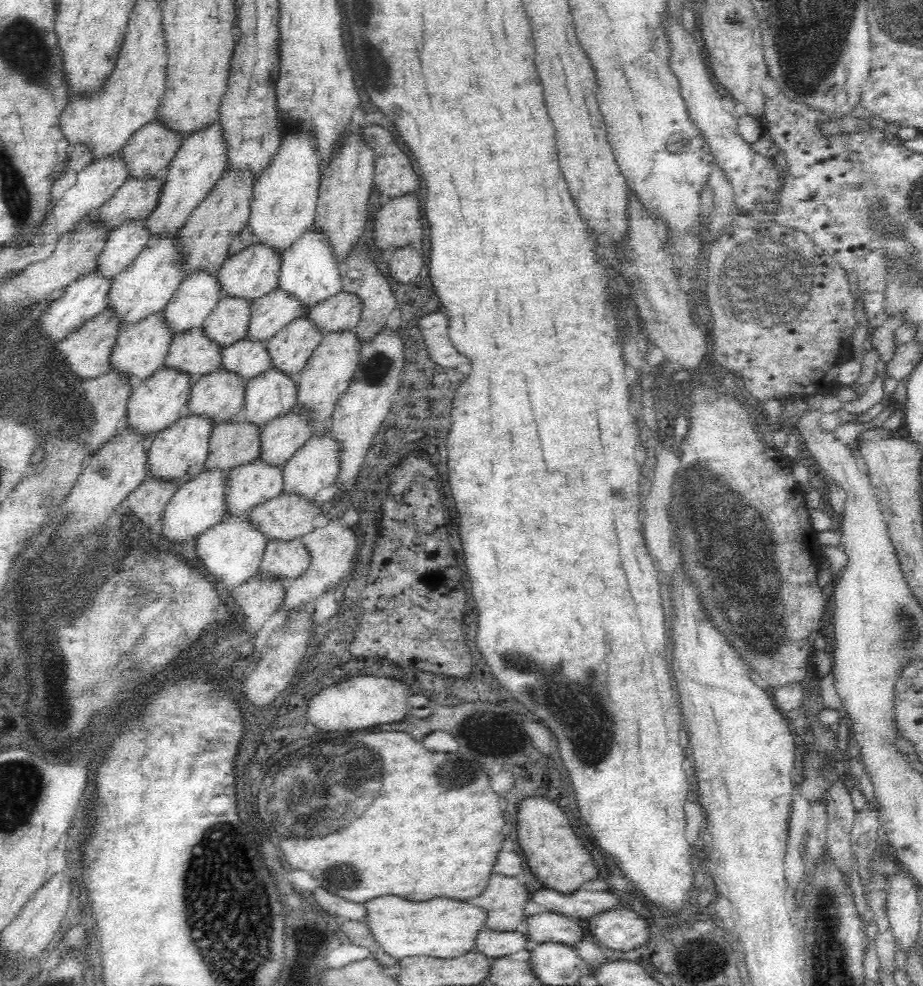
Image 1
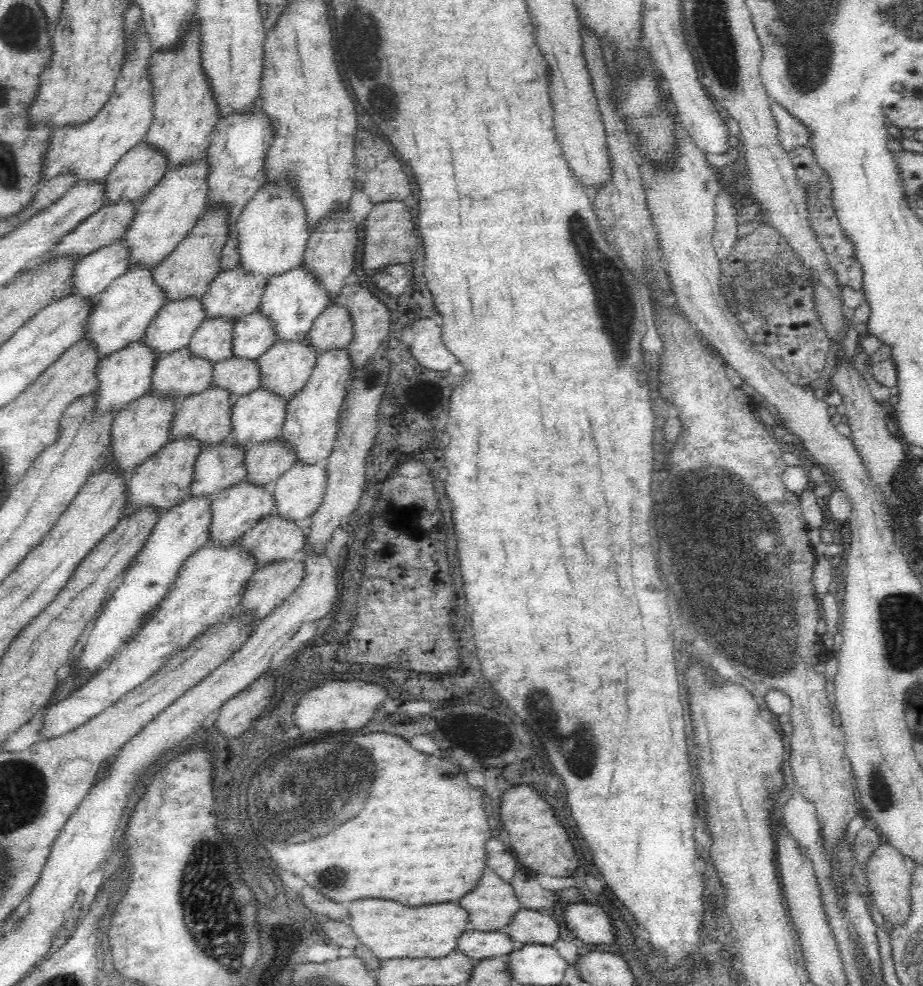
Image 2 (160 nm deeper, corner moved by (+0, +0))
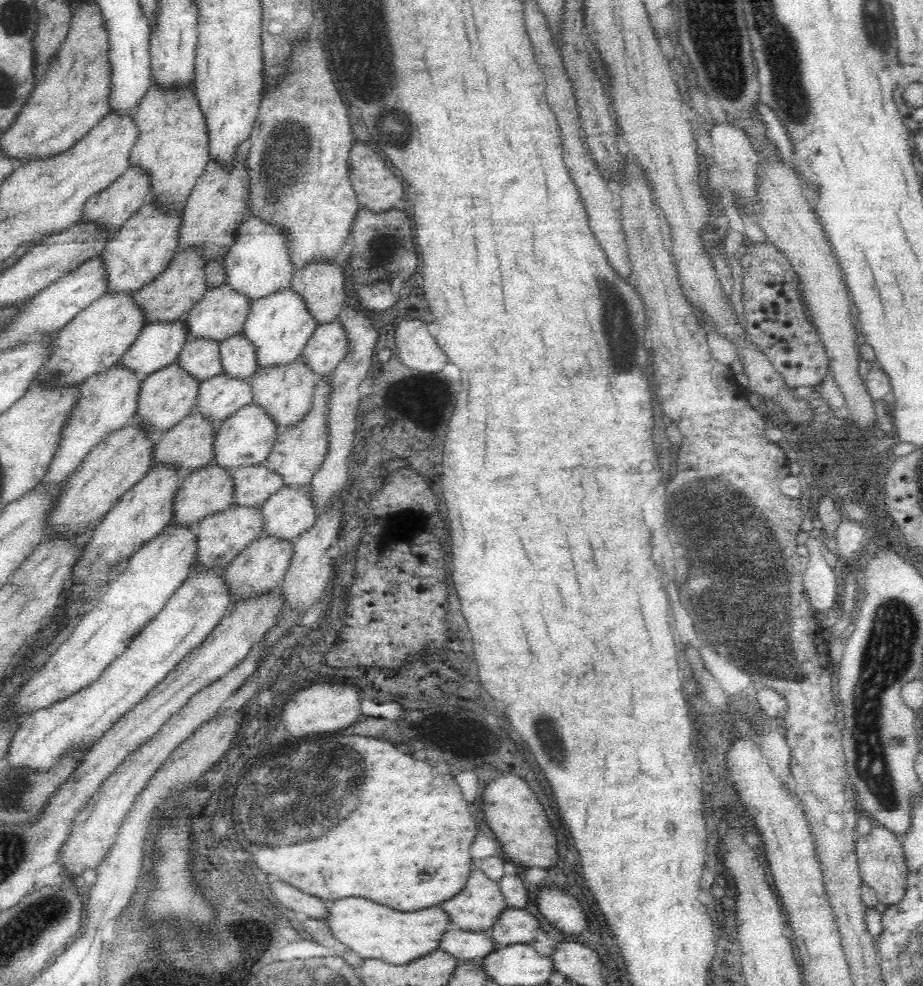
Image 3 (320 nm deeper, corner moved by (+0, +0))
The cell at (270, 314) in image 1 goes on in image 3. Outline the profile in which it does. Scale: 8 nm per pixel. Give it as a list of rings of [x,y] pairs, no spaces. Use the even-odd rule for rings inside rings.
[[[242,333],[235,334],[218,344],[222,373],[236,379],[250,378],[256,372],[254,345]]]

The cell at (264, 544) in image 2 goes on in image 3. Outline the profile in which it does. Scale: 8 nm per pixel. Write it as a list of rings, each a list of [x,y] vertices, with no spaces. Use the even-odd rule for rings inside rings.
[[[263,534],[242,550],[222,572],[222,581],[230,594],[230,608],[240,601],[270,594],[279,588],[292,560],[292,546],[293,543],[290,541],[282,541],[278,537]]]

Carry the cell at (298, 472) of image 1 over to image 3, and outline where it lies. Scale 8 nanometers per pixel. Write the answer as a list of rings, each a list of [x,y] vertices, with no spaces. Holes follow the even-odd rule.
[[[283,485],[260,507],[260,516],[262,517],[263,534],[294,543],[301,534],[314,526],[317,512],[312,505],[308,486],[296,489]]]

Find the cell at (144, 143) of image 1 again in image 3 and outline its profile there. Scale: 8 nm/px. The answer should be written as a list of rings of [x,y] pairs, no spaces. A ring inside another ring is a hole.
[[[128,167],[113,185],[88,198],[79,222],[84,225],[96,225],[104,233],[108,233],[108,236],[112,236],[142,205],[148,202],[149,193],[148,173],[144,173],[140,167]]]

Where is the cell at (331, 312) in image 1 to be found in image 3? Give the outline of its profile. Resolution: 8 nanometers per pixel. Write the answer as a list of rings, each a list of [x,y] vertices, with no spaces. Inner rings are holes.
[[[338,321],[330,322],[324,326],[317,326],[301,352],[301,360],[308,365],[312,374],[316,375],[316,382],[324,377],[332,376],[334,369],[347,356],[348,339],[343,325]]]

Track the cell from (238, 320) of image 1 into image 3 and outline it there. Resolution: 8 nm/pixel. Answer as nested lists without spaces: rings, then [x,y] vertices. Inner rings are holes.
[[[208,339],[187,340],[176,362],[200,384],[222,373],[218,344]]]

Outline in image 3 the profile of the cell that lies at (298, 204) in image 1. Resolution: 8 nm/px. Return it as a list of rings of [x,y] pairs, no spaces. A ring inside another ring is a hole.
[[[248,217],[238,227],[236,240],[230,250],[222,257],[224,282],[229,290],[242,294],[254,303],[268,298],[290,286],[294,274],[288,257],[288,237],[274,225],[268,225],[256,217]]]

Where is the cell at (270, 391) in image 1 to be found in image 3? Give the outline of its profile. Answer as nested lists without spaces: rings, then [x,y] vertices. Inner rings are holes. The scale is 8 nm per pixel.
[[[253,402],[239,408],[231,417],[216,427],[212,442],[213,463],[231,472],[245,466],[262,465],[275,445],[279,433],[274,421]]]

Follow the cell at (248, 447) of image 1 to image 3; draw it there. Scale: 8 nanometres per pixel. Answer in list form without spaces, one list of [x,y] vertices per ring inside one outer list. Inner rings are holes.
[[[214,464],[190,473],[180,481],[172,498],[172,519],[170,525],[194,527],[203,518],[226,510],[232,505],[232,477],[228,470]]]

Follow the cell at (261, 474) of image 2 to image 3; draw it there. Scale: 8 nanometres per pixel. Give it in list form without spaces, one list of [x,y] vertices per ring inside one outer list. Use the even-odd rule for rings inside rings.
[[[265,464],[234,469],[232,477],[232,505],[261,507],[283,487],[282,477]]]

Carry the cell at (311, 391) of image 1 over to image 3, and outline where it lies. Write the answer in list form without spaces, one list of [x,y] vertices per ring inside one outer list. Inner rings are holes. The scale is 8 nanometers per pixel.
[[[324,377],[317,382],[314,389],[312,406],[302,421],[293,427],[279,430],[277,440],[267,456],[266,468],[278,473],[282,477],[282,484],[292,488],[306,487],[311,483],[314,474],[320,470],[325,454],[328,452],[328,425],[326,425],[326,412],[328,412],[328,390],[330,390],[331,377]]]

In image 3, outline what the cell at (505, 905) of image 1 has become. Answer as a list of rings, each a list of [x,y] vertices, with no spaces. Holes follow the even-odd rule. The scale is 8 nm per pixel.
[[[474,870],[464,886],[464,892],[440,902],[438,907],[449,916],[453,928],[465,931],[490,929],[500,917],[500,912],[509,908],[498,881],[488,879],[480,870]]]

